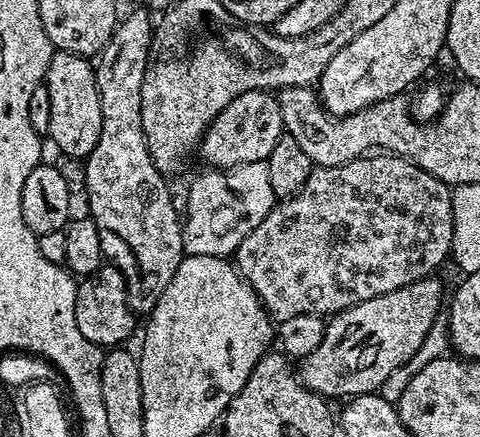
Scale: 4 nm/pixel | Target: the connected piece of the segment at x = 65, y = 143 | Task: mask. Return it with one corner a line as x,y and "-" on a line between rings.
55,51
46,71
44,83
52,106
48,136
54,139
55,146
66,156
89,156
100,138
102,115
94,70
95,65
87,57

